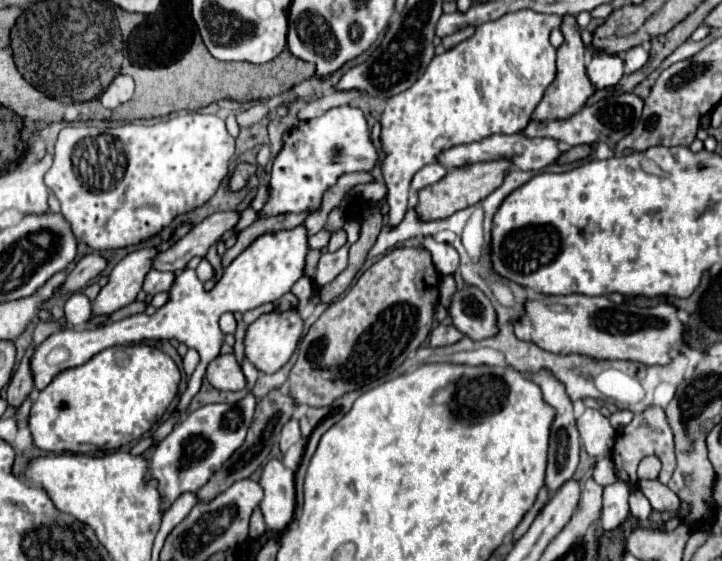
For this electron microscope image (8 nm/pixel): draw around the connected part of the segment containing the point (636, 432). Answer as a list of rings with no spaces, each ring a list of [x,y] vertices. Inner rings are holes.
[[[649,406],[641,414],[635,414],[631,424],[627,424],[617,434],[617,440],[615,440],[615,446],[613,446],[613,452],[611,452],[611,460],[615,464],[617,478],[623,480],[625,484],[629,484],[635,490],[637,488],[637,464],[641,462],[641,458],[651,456],[651,454],[659,456],[659,460],[663,462],[659,480],[663,484],[667,484],[671,474],[673,474],[673,470],[675,470],[675,450],[673,450],[673,432],[671,432],[671,428],[667,424],[665,410],[659,408],[659,406]]]

